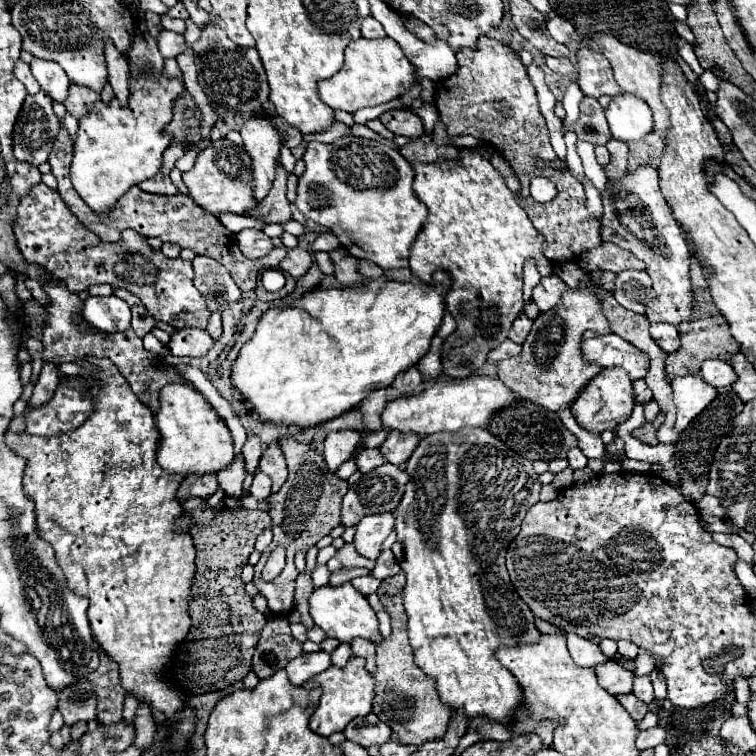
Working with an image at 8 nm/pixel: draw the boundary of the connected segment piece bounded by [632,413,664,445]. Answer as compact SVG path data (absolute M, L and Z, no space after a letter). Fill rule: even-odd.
M658 413L654 421L650 421L650 423L644 423L642 427L634 429L634 431L632 431L632 435L634 435L636 439L640 439L642 443L648 443L648 445L658 445L656 431L658 431L658 427L662 425L662 421L664 421L664 419L662 419L662 413Z

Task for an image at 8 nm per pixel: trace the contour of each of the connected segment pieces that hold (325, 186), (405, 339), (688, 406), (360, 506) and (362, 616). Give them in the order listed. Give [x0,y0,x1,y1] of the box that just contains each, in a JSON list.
[[294,135,428,269],[232,271,450,427],[672,375,718,431],[342,463,410,527],[308,581,382,643]]

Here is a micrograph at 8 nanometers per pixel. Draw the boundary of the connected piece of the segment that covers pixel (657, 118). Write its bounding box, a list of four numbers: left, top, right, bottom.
[592,33,668,137]

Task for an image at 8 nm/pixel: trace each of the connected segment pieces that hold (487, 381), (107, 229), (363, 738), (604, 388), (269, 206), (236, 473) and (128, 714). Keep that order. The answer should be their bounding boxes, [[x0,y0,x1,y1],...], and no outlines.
[[382,377,514,435],[48,123,288,291],[344,713,392,747],[570,369,634,433],[248,165,292,225],[218,455,246,497],[123,695,139,724]]

